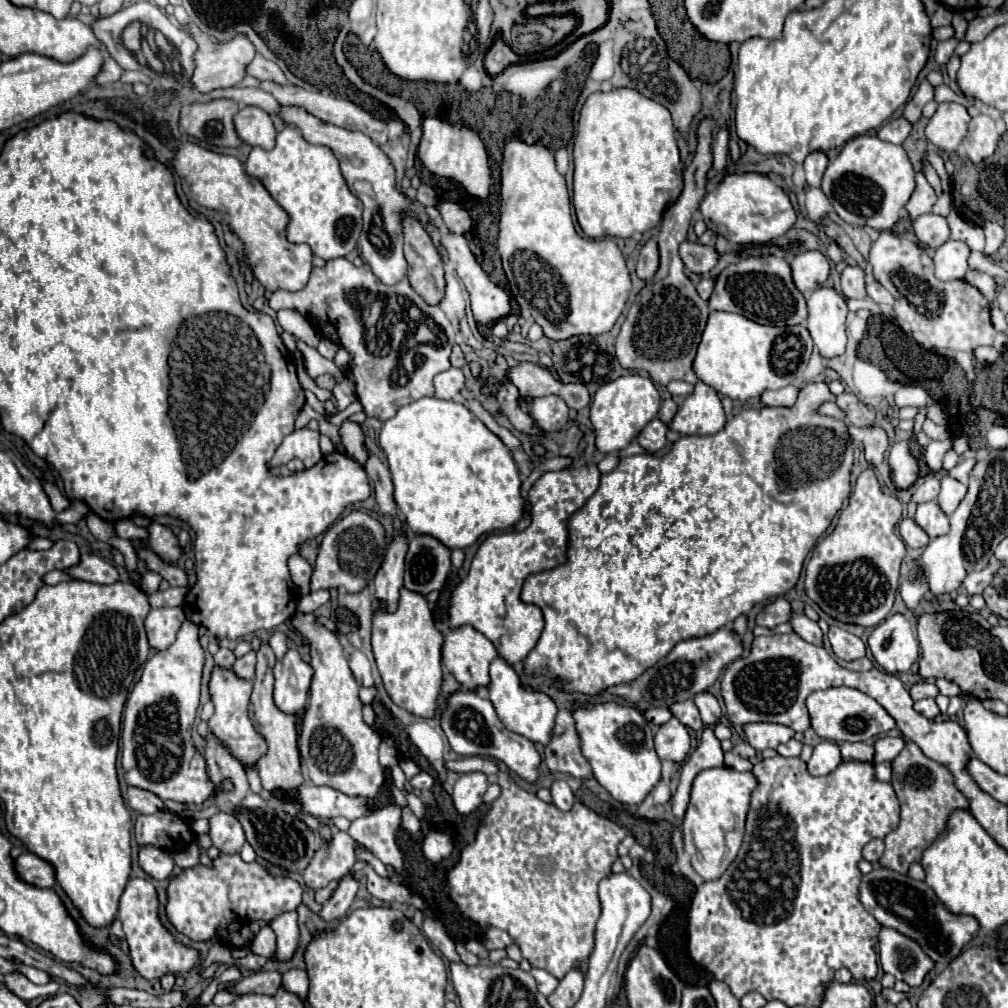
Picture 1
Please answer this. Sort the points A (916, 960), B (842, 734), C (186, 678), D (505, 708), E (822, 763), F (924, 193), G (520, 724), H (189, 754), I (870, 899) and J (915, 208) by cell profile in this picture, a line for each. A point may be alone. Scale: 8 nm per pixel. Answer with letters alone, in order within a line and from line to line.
A
B
C H
D G
E
F J
I

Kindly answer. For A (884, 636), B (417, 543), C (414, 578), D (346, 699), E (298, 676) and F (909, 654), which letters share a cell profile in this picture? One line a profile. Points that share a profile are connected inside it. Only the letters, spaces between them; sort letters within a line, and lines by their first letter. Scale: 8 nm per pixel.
A F
B C
D
E

